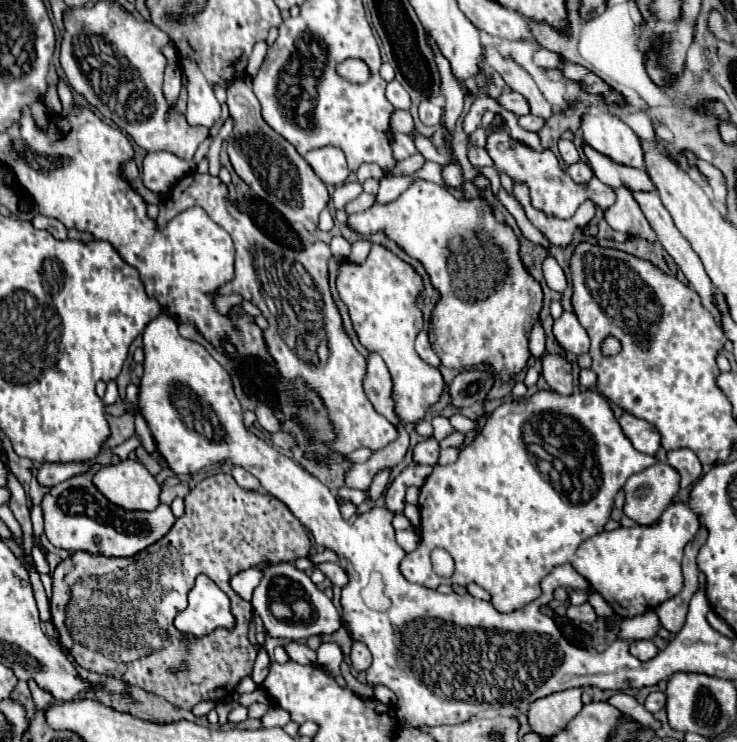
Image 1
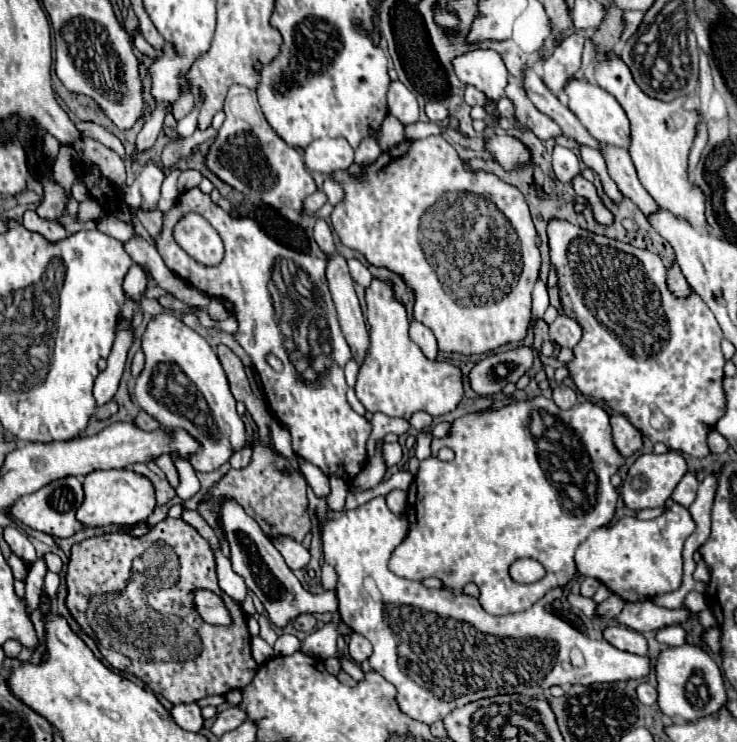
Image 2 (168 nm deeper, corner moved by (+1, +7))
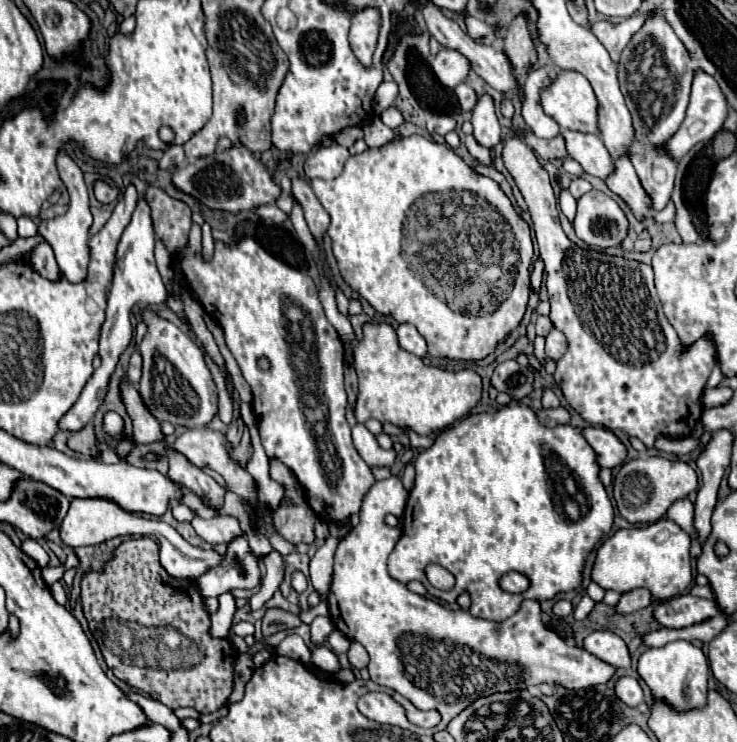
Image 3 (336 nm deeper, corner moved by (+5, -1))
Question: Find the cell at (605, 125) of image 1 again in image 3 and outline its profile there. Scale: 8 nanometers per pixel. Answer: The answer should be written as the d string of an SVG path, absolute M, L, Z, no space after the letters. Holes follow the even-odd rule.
M559 70L555 76L555 82L545 86L541 90L541 106L547 116L551 116L561 130L591 130L591 134L597 134L597 102L595 94L591 90L589 80L575 72L575 70Z

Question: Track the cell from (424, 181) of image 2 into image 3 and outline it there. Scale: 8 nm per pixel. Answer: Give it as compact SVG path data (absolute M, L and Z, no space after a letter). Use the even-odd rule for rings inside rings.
M413 134L409 138L395 138L381 148L369 148L363 154L351 156L339 178L329 180L329 182L315 178L311 182L311 186L313 186L315 196L323 204L323 208L329 212L331 224L327 228L327 236L331 238L333 256L337 260L337 266L339 266L339 272L341 272L341 278L345 280L345 284L361 300L369 302L369 306L373 306L375 312L379 312L383 316L393 316L397 322L413 324L419 330L419 334L425 338L431 356L453 358L453 360L483 360L521 322L525 308L527 308L527 298L531 292L529 266L533 260L533 242L531 242L529 226L515 212L513 204L503 194L503 190L491 178L479 176L473 168L469 168L449 146L437 144L419 134Z

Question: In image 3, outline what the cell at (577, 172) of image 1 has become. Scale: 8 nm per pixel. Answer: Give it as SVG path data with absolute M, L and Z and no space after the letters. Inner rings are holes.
M591 190L577 200L573 228L579 240L591 248L605 250L609 246L619 246L625 240L629 220L611 196Z

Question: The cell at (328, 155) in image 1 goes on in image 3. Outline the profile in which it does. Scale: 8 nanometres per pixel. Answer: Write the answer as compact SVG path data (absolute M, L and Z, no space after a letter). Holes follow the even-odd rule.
M331 144L325 146L305 160L305 174L309 178L321 178L321 180L333 180L343 172L343 166L349 158L349 152L345 146Z

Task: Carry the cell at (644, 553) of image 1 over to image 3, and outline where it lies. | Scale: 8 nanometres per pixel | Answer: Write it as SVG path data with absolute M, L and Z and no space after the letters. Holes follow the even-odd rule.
M661 518L649 526L633 526L627 530L617 530L603 546L597 550L597 560L591 572L593 582L605 590L615 590L625 594L627 590L647 588L653 600L667 600L683 594L691 582L691 538L669 518Z

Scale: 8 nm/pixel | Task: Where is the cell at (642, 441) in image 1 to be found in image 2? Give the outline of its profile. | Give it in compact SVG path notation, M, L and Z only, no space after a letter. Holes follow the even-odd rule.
M611 414L611 428L615 446L625 458L643 448L643 434L623 414Z

